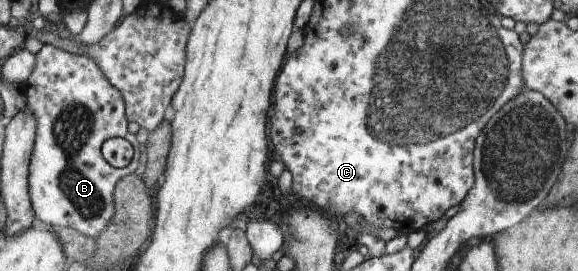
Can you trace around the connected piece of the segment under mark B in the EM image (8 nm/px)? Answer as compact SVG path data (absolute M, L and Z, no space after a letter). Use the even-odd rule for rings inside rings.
M43 45L36 54L36 69L27 79L25 85L27 105L38 119L37 138L31 159L29 185L31 200L37 217L52 227L72 228L88 237L99 239L106 231L116 213L115 189L120 180L133 174L144 160L140 151L138 134L128 131L127 105L122 92L118 91L88 56L69 53L58 46ZM112 138L128 139L136 153L132 163L123 168L114 167L106 161L103 145Z

